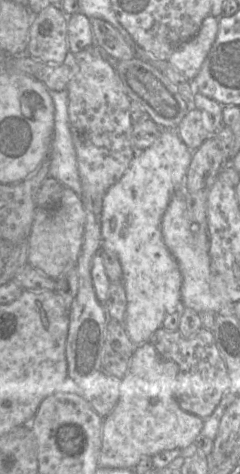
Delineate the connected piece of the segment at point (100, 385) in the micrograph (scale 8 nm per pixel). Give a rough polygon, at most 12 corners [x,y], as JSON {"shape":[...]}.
{"shape":[[98,371],[80,384],[102,418],[119,400],[121,380]]}

